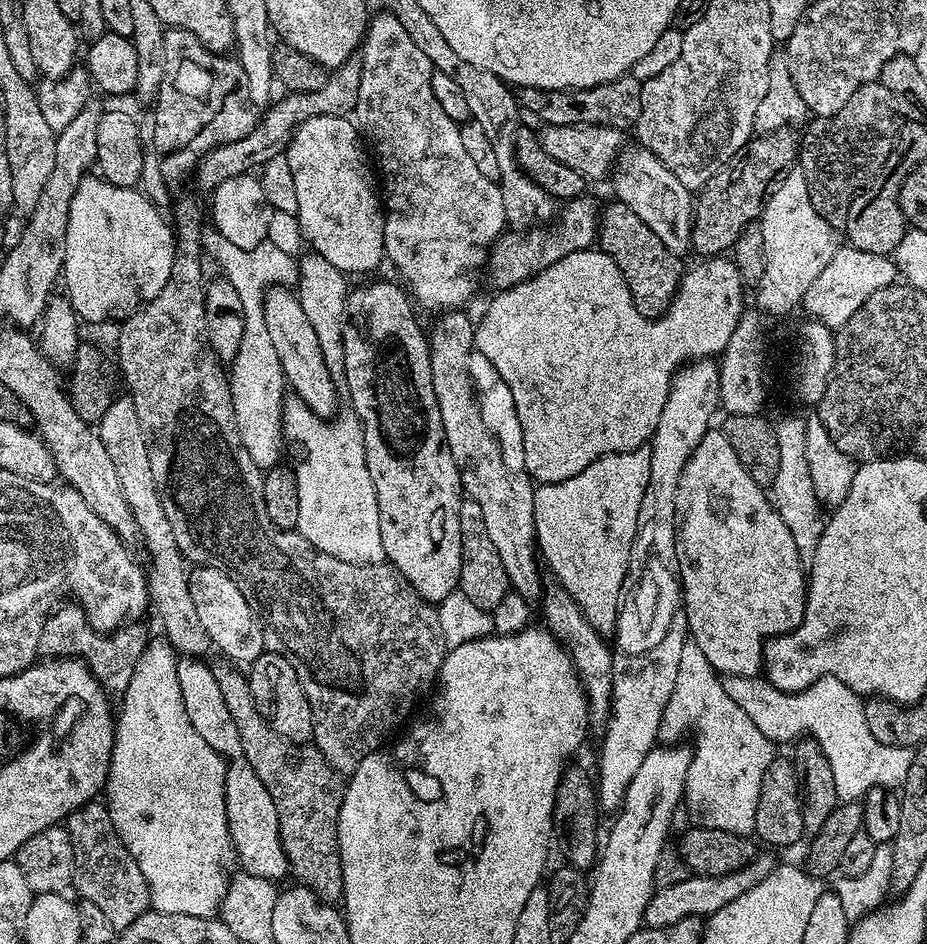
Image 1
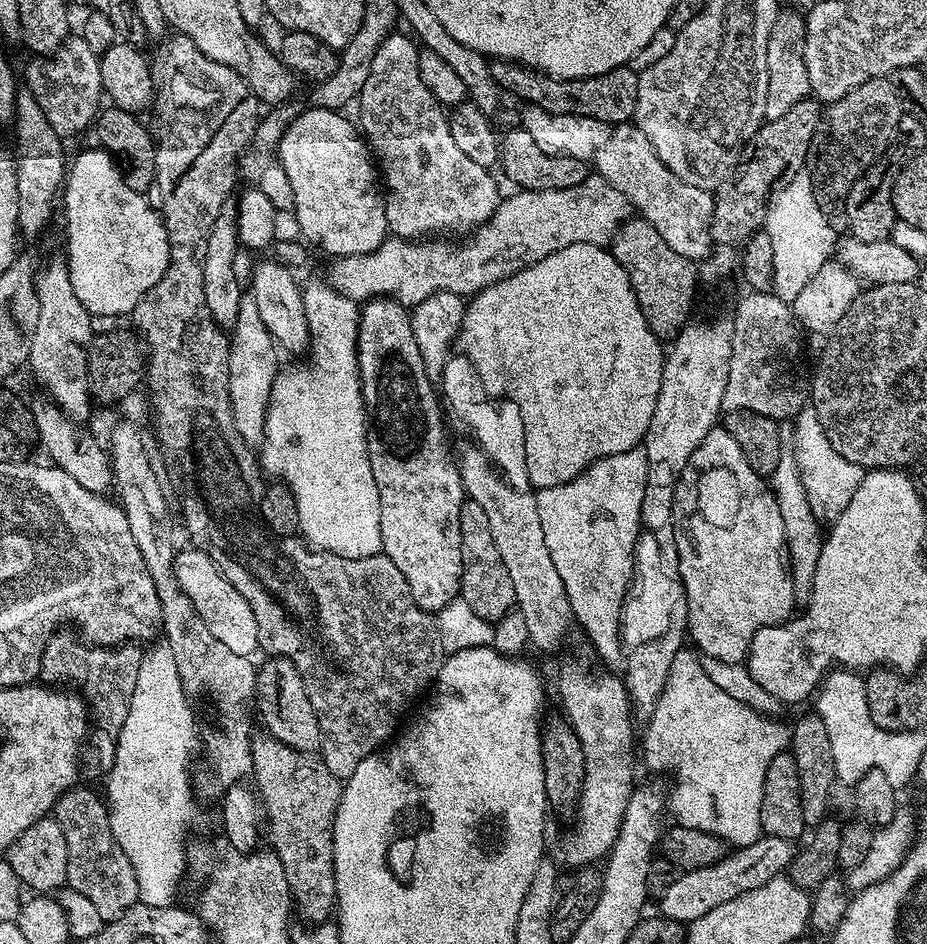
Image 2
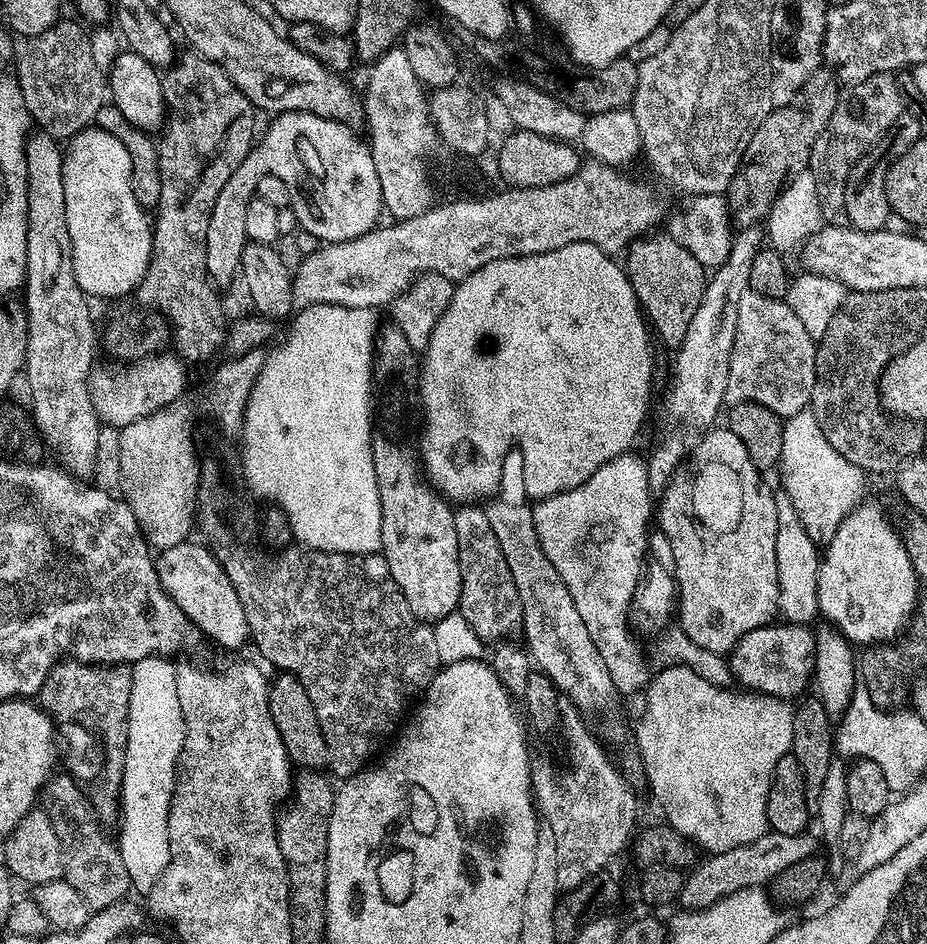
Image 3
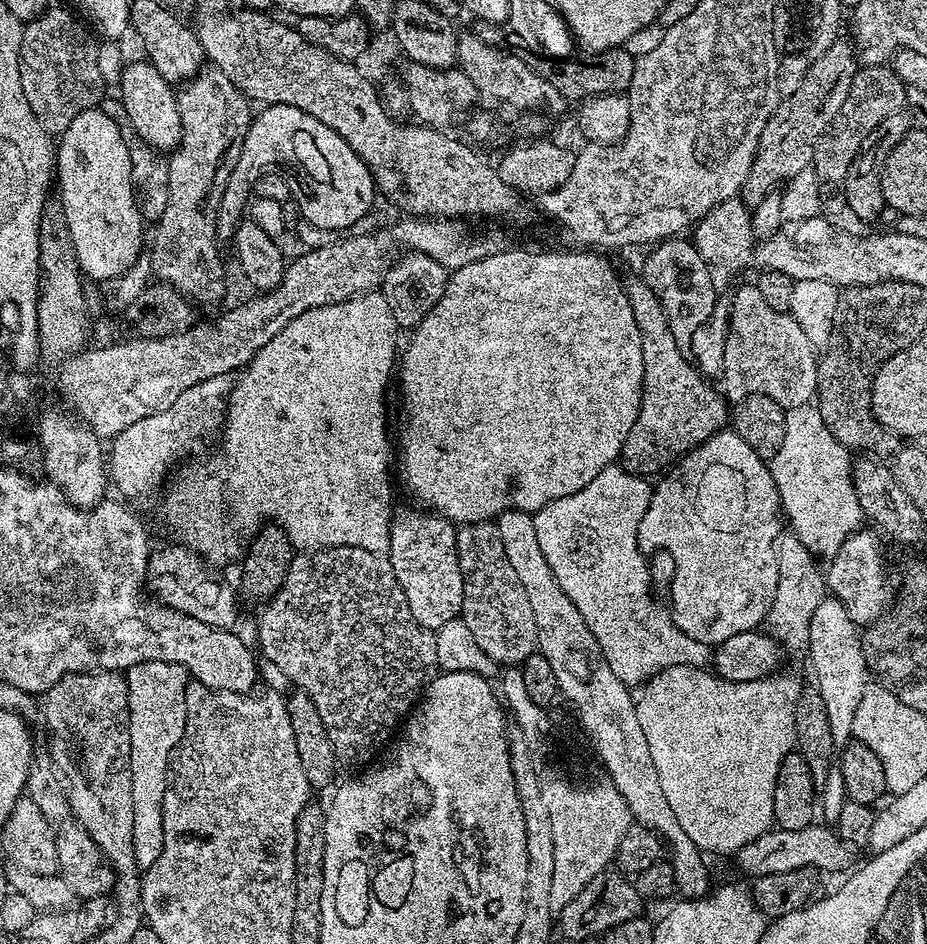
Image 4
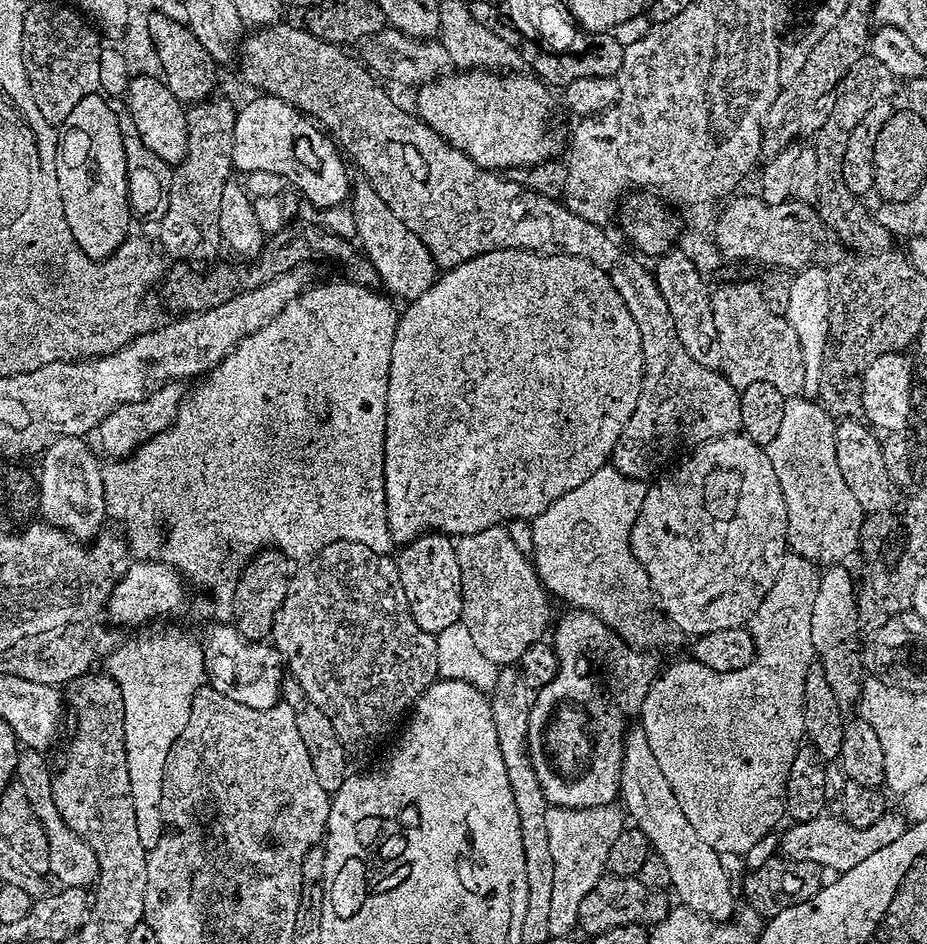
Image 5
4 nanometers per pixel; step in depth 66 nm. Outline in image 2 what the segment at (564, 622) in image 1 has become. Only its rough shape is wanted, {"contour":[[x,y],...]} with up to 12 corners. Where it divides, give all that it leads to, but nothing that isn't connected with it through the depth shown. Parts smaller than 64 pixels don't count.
{"contour":[[572,668],[560,704],[586,774],[564,860],[611,852],[632,784],[632,722],[615,671]]}

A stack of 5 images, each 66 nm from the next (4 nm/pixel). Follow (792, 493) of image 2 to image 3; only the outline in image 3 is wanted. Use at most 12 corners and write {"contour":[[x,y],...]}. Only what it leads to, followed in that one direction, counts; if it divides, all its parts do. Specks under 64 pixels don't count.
{"contour":[[788,496],[777,499],[779,615],[818,616],[822,552]]}

